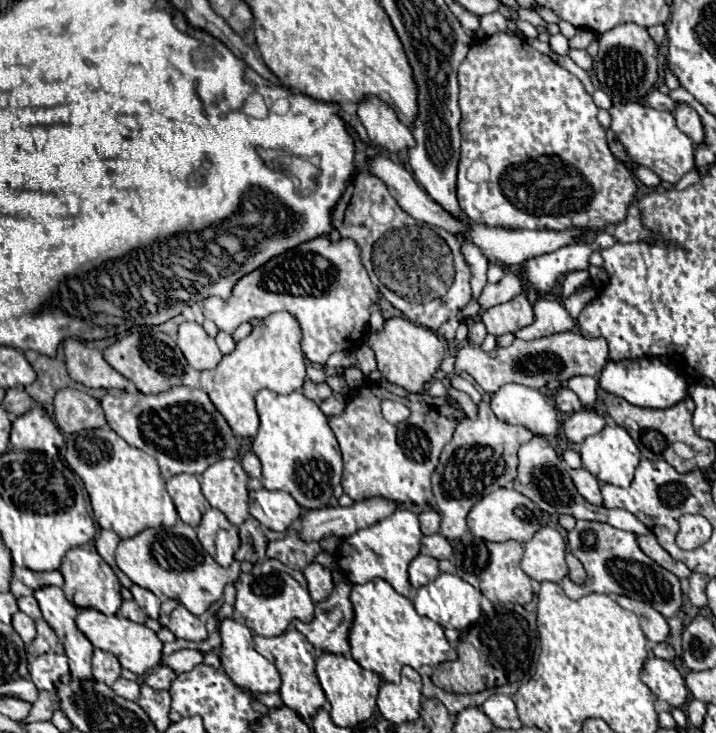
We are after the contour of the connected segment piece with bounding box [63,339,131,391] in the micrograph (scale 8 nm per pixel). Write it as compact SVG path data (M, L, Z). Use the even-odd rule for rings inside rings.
M65 339L63 341L67 373L73 381L85 387L103 387L109 391L123 391L131 389L131 381L125 381L121 373L117 373L105 359L103 353L95 347L85 345L79 339Z

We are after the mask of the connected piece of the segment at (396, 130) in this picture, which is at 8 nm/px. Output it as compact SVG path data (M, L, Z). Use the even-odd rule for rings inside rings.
M365 95L359 101L357 115L363 127L367 129L373 145L389 149L391 153L397 153L415 145L411 129L405 123L401 123L393 107L381 101L379 97Z

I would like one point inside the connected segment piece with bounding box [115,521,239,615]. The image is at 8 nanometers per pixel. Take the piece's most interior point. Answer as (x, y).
(171, 562)

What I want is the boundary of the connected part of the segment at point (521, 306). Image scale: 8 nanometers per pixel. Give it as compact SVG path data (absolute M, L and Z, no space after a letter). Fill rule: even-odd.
M517 295L507 303L485 309L481 313L481 321L485 323L487 333L503 335L531 325L535 321L535 313L529 299L525 295Z

